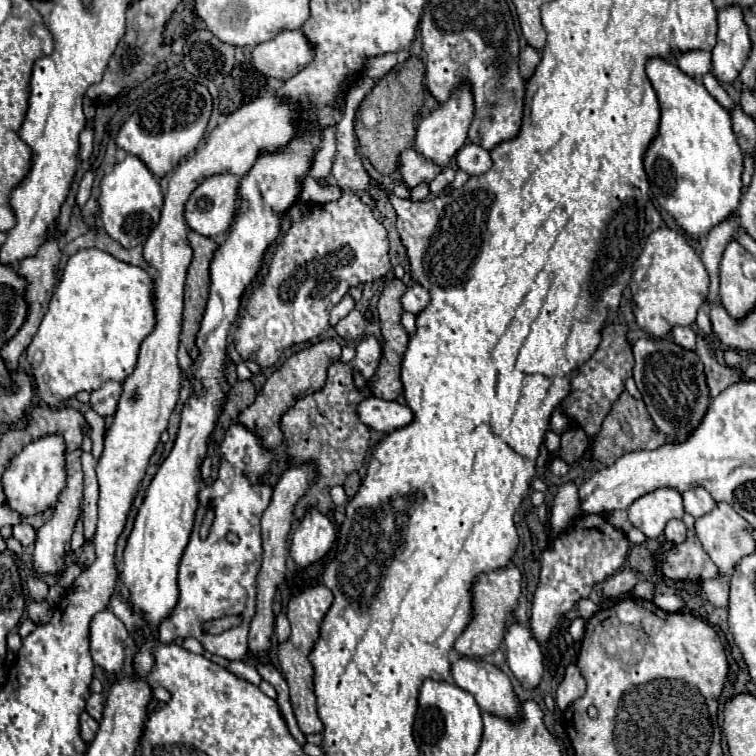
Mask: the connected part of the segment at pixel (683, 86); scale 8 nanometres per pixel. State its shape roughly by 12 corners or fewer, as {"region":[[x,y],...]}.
{"region":[[668,58],[644,154],[652,194],[686,232],[736,212],[744,158],[730,114]]}

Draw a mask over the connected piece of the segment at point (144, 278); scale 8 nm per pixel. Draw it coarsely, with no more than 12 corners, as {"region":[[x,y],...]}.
{"region":[[70,256],[26,350],[38,398],[122,382],[152,278]]}

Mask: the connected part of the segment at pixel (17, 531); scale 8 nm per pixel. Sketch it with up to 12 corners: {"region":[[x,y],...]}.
{"region":[[14,526],[14,538],[24,548],[36,540],[32,526]]}

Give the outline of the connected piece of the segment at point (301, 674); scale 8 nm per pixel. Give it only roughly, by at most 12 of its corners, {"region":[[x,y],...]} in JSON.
{"region":[[326,586],[290,598],[278,662],[304,734],[322,732],[308,652],[332,604]]}

